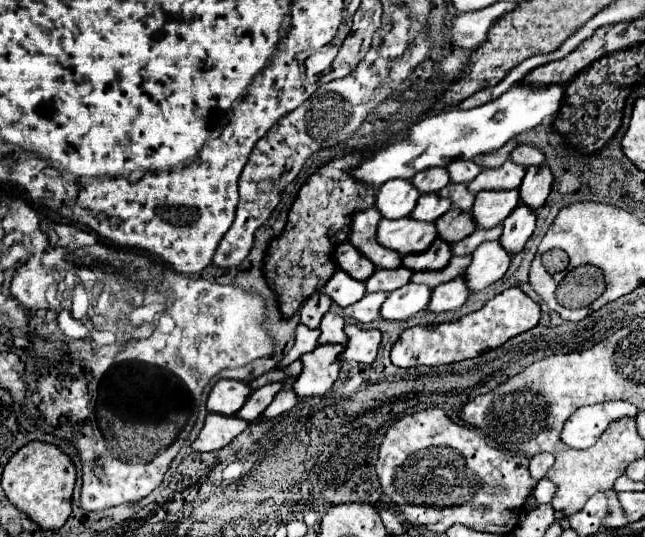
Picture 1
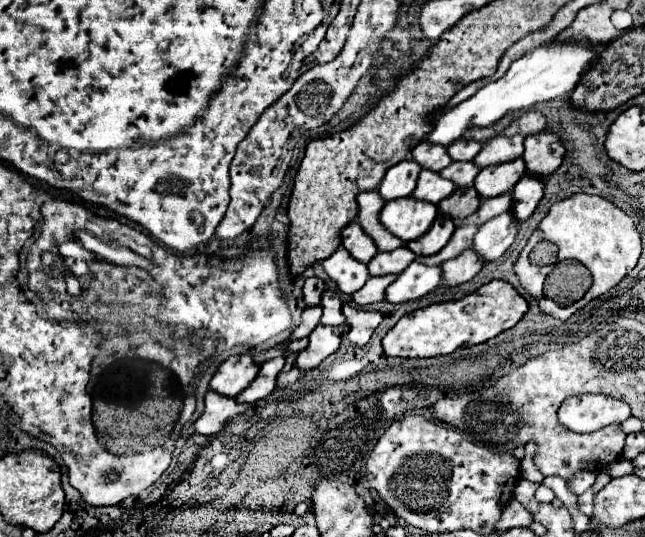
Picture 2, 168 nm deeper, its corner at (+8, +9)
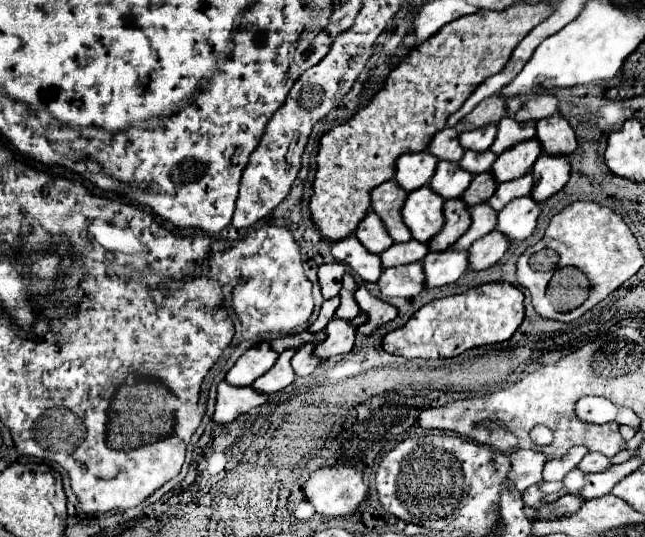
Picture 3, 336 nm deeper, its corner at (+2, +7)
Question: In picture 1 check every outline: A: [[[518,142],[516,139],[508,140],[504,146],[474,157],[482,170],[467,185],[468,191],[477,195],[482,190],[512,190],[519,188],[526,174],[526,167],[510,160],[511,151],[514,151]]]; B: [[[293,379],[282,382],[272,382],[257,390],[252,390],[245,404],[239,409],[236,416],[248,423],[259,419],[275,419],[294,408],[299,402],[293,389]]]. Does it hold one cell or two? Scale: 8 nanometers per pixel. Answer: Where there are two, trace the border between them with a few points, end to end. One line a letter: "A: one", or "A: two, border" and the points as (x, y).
A: two, border (509, 159), (496, 167), (484, 167), (482, 169)
B: two, border (283, 383), (262, 412), (262, 418)

